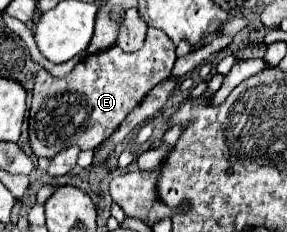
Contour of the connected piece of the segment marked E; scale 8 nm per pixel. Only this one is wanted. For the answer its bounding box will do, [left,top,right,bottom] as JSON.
[29,27,176,159]

